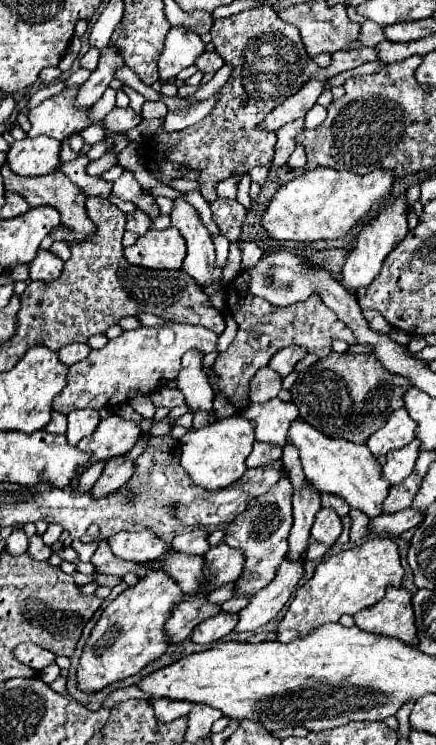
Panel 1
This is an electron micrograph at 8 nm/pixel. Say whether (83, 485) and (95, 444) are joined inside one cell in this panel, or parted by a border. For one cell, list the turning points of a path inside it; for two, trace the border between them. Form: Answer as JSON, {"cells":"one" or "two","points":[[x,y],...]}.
{"cells":"two","points":[[79,476],[81,476],[87,469],[89,469],[95,463],[111,458]]}

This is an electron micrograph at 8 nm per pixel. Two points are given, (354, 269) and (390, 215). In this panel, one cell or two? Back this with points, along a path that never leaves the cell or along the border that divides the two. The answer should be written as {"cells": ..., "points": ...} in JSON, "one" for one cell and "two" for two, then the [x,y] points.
{"cells":"one","points":[[378,256]]}

